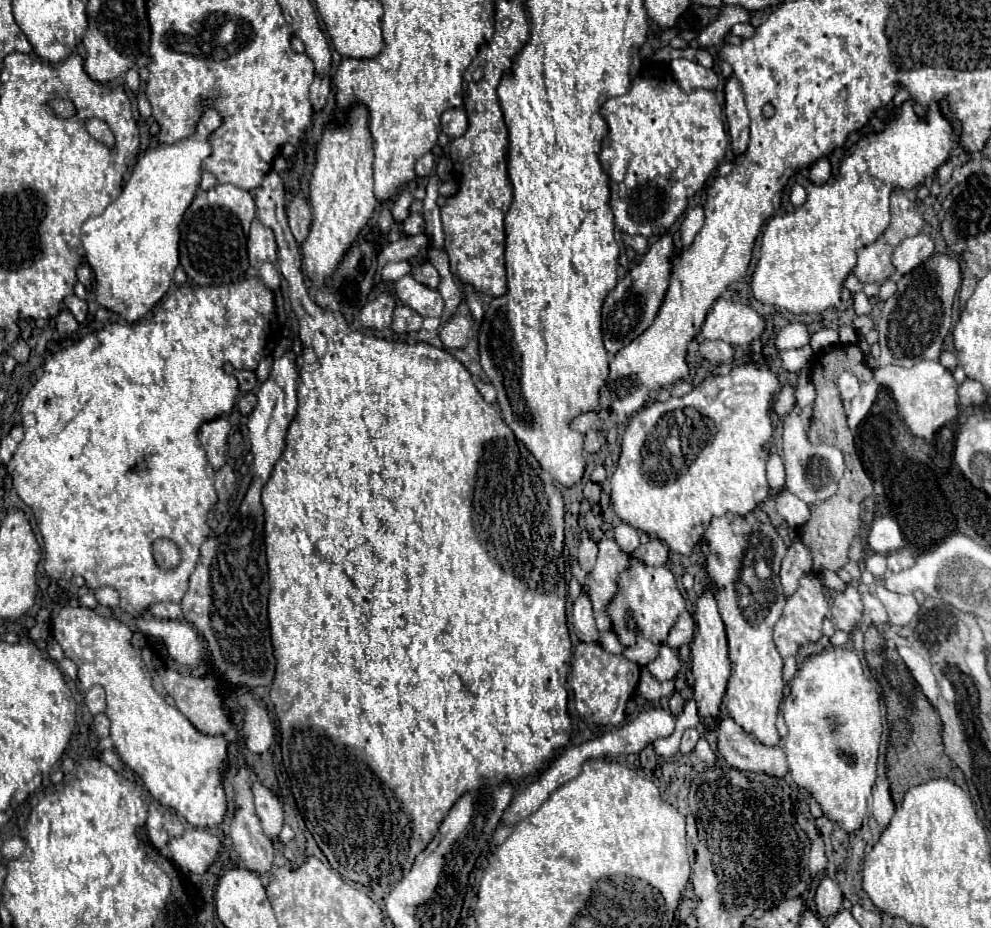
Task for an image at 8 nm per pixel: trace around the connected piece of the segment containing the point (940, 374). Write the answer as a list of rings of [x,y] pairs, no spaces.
[[[918,362],[912,368],[886,366],[874,370],[876,382],[888,386],[896,398],[896,406],[910,432],[918,438],[932,440],[934,434],[948,424],[958,414],[958,384],[952,378],[952,372],[944,368],[940,362]]]

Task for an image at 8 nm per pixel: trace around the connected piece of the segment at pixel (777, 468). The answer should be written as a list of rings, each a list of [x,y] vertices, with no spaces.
[[[770,454],[770,460],[766,464],[766,478],[774,492],[780,492],[784,488],[784,464],[778,454]]]

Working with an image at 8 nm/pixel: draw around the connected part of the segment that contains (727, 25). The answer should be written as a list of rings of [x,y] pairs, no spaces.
[[[728,6],[728,12],[722,12],[718,20],[714,20],[706,30],[700,32],[700,36],[698,36],[700,48],[720,46],[734,24],[748,22],[748,20],[750,20],[750,12],[748,10],[738,8],[738,6]]]

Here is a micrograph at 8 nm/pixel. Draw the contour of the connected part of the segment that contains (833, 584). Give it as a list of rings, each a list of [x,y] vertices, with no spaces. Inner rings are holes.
[[[822,570],[822,572],[820,572],[820,580],[822,580],[824,586],[828,586],[828,588],[832,588],[832,590],[844,590],[844,588],[846,588],[846,584],[844,584],[844,582],[838,578],[838,574],[832,572],[832,570]]]

